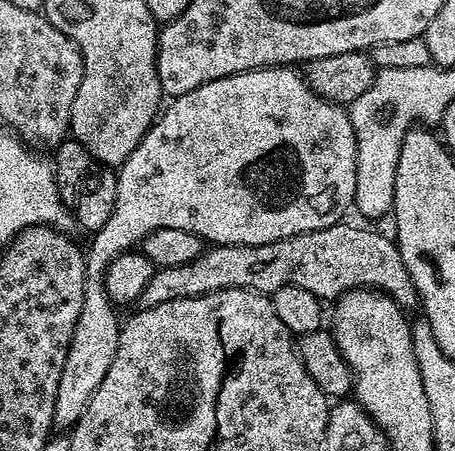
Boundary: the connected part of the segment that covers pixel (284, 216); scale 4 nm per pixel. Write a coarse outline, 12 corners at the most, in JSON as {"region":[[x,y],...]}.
{"region":[[291,67],[174,98],[117,169],[57,383],[119,346],[108,262],[155,229],[264,245],[340,224],[350,112]]}

